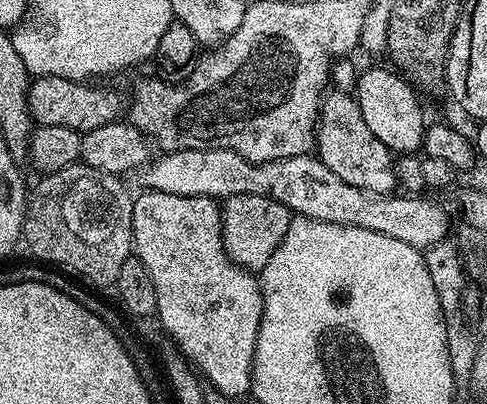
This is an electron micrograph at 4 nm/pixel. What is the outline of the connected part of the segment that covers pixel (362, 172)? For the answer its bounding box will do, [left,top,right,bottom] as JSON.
[315,90,398,194]

